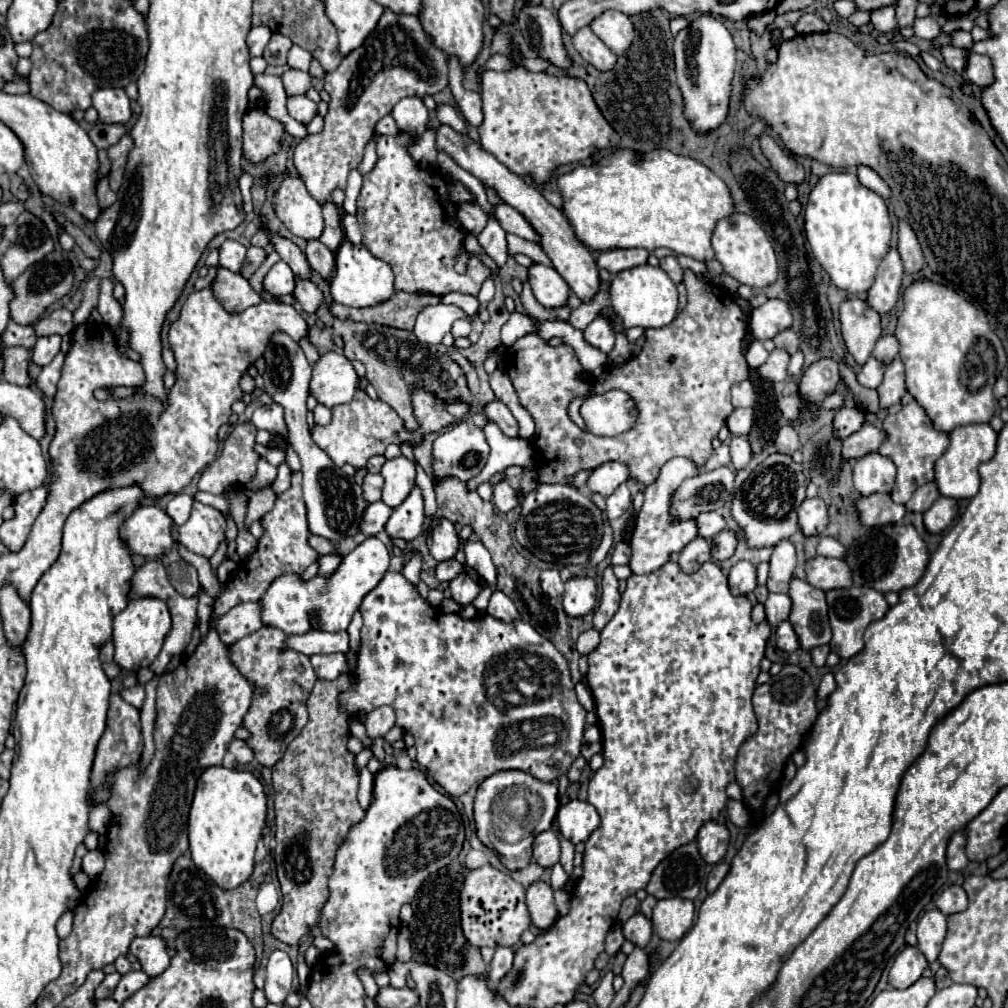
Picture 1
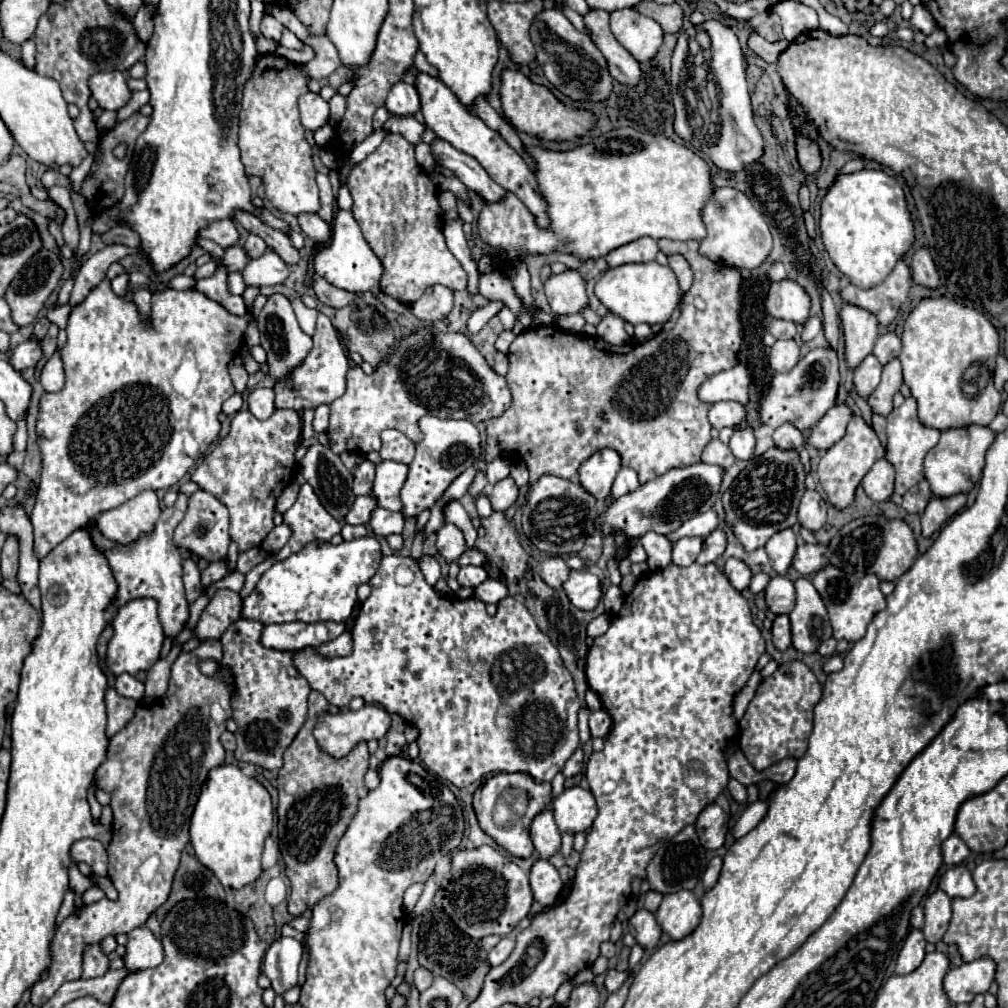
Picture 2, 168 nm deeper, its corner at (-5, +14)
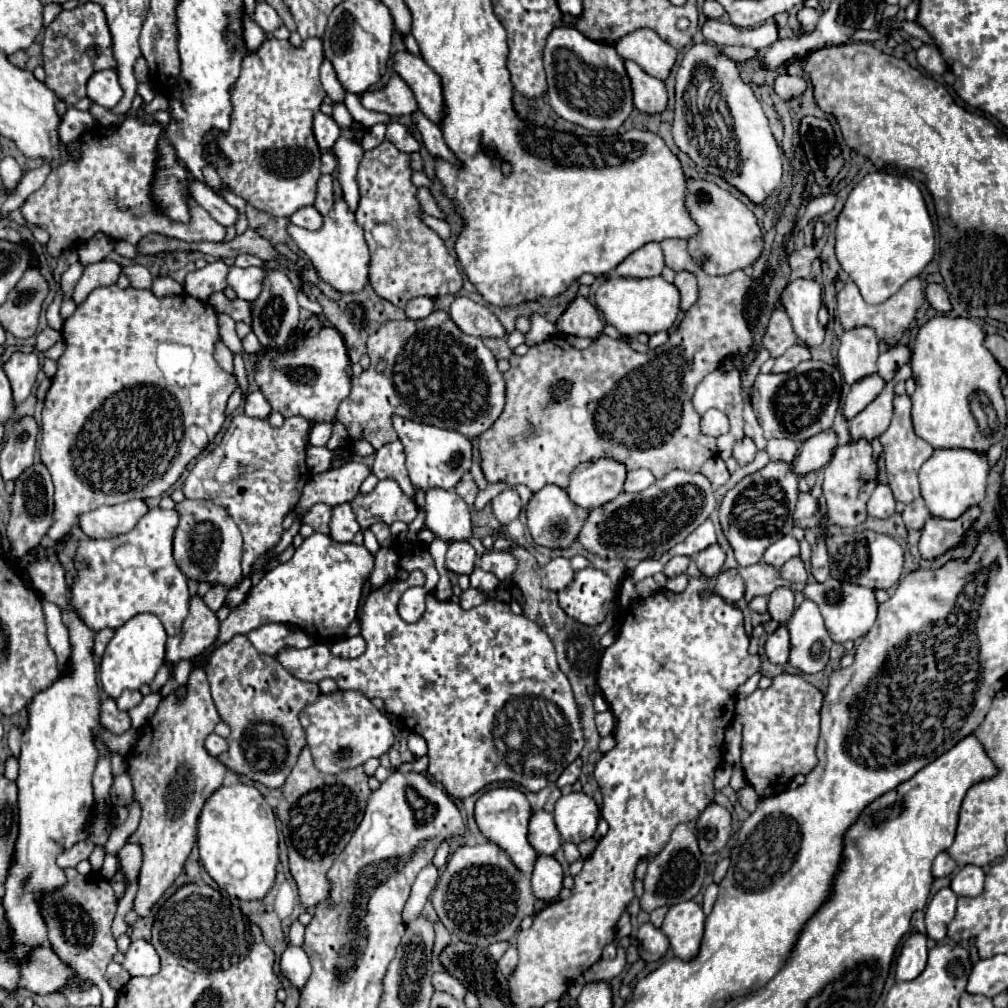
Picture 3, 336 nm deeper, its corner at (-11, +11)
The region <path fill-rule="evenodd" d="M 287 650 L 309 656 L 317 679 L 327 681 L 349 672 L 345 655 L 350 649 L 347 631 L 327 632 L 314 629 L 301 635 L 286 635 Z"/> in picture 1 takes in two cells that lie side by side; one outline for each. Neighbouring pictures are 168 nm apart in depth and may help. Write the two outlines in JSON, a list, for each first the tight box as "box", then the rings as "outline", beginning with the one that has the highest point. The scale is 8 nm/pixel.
[{"box":[284,629,350,656],"outline":[[[314,629],[301,635],[286,635],[284,643],[287,650],[299,652],[304,656],[342,653],[350,649],[350,636],[347,631],[327,632]]]},{"box":[310,653,349,681],"outline":[[[332,653],[311,656],[310,661],[315,669],[317,679],[332,681],[344,673],[348,673],[349,668],[345,655]]]}]

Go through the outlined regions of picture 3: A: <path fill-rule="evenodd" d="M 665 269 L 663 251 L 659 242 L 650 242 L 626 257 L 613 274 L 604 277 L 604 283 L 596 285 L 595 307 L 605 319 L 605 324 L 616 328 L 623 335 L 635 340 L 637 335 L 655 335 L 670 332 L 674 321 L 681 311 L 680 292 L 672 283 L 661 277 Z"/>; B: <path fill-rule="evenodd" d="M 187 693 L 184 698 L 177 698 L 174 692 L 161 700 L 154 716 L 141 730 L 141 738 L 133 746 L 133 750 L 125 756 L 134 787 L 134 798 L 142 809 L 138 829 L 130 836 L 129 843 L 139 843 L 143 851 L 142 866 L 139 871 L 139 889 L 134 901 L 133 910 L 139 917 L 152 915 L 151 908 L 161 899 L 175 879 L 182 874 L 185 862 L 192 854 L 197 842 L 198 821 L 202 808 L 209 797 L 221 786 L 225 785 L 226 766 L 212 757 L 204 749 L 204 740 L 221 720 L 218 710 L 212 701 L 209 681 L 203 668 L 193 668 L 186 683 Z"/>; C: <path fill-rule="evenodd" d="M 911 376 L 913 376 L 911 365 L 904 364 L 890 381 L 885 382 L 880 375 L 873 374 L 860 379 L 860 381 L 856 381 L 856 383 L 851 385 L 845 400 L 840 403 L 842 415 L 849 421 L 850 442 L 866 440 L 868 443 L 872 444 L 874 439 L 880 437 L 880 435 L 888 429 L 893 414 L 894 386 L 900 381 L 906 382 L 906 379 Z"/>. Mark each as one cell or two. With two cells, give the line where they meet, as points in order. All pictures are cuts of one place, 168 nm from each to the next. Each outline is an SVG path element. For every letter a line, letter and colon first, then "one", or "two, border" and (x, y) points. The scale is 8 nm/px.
A: two, border (612, 274), (628, 278), (660, 276)
B: one
C: two, border (885, 382), (881, 391), (849, 421)

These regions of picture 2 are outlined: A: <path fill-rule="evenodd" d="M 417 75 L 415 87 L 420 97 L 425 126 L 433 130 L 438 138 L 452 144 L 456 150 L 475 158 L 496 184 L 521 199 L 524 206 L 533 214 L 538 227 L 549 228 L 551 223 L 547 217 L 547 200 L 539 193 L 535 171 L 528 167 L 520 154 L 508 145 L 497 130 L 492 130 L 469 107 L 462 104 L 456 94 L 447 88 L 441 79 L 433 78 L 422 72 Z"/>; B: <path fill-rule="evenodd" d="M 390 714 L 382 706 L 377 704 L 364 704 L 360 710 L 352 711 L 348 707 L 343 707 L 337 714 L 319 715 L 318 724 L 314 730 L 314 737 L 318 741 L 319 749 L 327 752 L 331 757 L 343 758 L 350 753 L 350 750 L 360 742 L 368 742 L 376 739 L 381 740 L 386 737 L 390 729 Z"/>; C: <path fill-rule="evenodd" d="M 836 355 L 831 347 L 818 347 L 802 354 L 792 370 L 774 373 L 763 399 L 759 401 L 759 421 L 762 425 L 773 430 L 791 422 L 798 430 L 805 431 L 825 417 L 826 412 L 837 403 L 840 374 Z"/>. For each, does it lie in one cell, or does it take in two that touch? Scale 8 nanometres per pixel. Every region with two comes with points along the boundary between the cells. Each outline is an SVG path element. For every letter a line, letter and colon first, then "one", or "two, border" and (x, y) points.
A: one
B: one
C: one

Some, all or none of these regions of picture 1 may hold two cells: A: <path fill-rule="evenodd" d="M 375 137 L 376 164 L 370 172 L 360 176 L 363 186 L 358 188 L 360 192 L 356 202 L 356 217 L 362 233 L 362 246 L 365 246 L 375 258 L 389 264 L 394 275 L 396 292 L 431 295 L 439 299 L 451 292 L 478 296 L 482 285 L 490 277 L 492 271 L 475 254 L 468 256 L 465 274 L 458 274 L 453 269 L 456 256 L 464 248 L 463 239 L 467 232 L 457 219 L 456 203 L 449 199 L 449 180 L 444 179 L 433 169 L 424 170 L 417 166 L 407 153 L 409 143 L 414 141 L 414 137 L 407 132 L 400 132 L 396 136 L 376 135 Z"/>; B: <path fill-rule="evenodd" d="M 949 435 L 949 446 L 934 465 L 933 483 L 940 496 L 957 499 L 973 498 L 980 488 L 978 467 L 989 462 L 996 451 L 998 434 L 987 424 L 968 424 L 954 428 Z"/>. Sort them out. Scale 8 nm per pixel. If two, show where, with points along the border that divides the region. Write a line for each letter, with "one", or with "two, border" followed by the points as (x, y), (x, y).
A: one
B: one

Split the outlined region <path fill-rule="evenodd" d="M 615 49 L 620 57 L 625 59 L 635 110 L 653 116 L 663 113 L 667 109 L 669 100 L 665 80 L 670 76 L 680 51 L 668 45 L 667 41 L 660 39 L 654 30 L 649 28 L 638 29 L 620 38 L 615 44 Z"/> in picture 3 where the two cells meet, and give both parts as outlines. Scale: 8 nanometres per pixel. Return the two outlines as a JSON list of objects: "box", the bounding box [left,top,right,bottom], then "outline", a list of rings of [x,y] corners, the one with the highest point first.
[{"box":[615,28,680,81],"outline":[[[649,28],[638,29],[620,38],[615,49],[622,59],[634,61],[645,73],[661,81],[670,76],[680,52]]]},{"box":[625,60,669,116],"outline":[[[625,60],[625,67],[631,81],[635,110],[653,116],[663,113],[669,100],[665,81],[651,77],[634,61]]]}]

